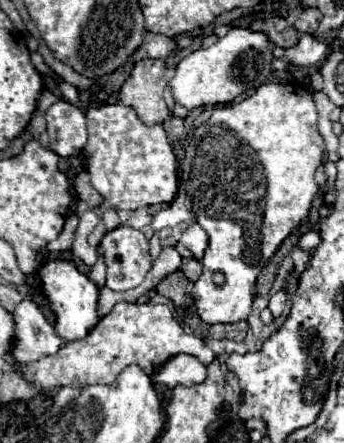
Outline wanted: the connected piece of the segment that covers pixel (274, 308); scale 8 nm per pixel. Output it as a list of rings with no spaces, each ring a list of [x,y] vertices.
[[[277,292],[277,294],[271,296],[271,300],[269,300],[269,310],[271,310],[271,314],[273,314],[275,318],[281,316],[281,312],[283,312],[283,308],[285,308],[285,302],[287,302],[287,294],[285,294],[285,292]]]

